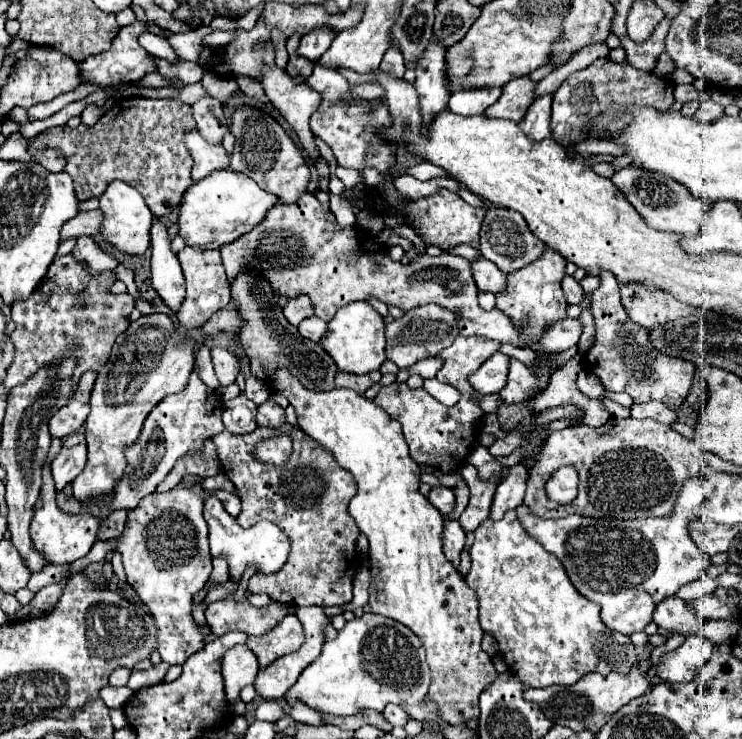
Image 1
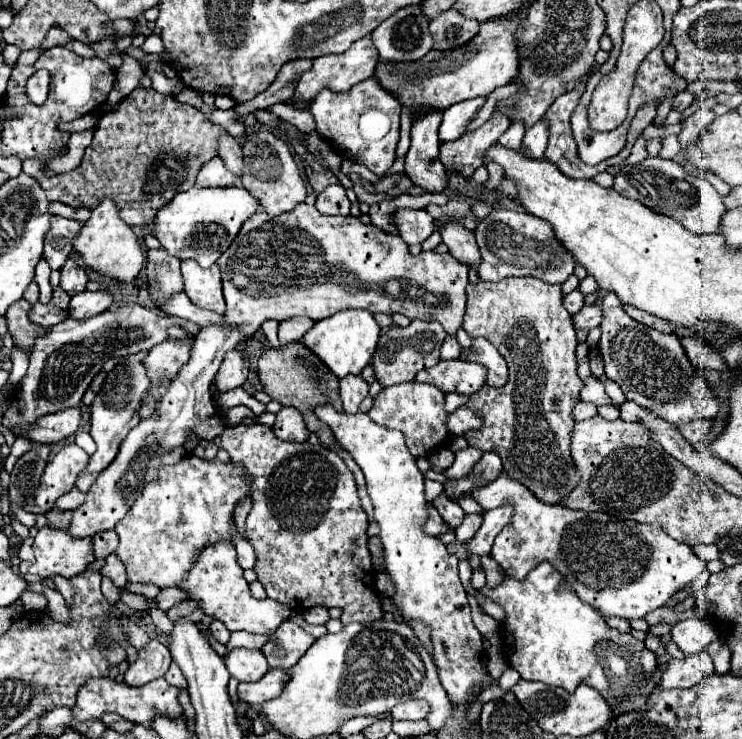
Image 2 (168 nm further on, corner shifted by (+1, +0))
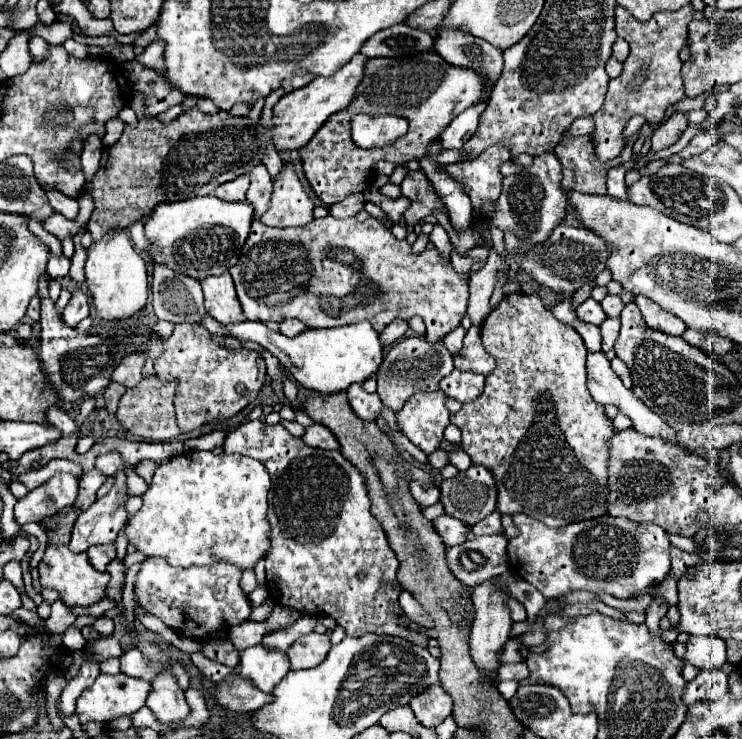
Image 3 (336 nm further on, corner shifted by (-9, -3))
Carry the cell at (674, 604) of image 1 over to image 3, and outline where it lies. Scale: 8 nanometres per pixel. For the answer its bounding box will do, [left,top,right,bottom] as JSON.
[686,636,726,670]

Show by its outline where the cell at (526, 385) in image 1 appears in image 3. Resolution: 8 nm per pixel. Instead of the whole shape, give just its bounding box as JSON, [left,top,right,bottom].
[454,326,496,376]

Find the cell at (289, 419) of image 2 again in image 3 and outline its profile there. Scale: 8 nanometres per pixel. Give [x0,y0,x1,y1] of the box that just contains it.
[304,424,338,450]

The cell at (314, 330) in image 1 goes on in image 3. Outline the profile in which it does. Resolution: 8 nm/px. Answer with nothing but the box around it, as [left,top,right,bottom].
[280,320,306,338]

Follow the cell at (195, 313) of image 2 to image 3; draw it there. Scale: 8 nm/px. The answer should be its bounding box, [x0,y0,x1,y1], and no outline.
[226,322,382,392]

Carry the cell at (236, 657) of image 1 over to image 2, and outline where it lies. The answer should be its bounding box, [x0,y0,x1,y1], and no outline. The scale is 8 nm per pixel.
[224,649,268,681]

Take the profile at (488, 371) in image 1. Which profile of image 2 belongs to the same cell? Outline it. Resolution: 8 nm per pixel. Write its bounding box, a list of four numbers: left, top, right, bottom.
[416,359,486,395]

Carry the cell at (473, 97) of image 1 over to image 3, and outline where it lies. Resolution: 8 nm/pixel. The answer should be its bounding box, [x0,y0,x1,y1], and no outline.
[440,102,486,148]

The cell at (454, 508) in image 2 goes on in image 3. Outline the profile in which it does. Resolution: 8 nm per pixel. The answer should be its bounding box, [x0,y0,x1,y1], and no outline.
[432,514,470,548]

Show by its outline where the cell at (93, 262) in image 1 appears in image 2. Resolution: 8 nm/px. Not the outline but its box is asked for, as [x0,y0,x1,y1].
[60,259,88,297]

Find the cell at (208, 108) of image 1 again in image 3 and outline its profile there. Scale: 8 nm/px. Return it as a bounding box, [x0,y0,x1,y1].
[248,164,272,218]

